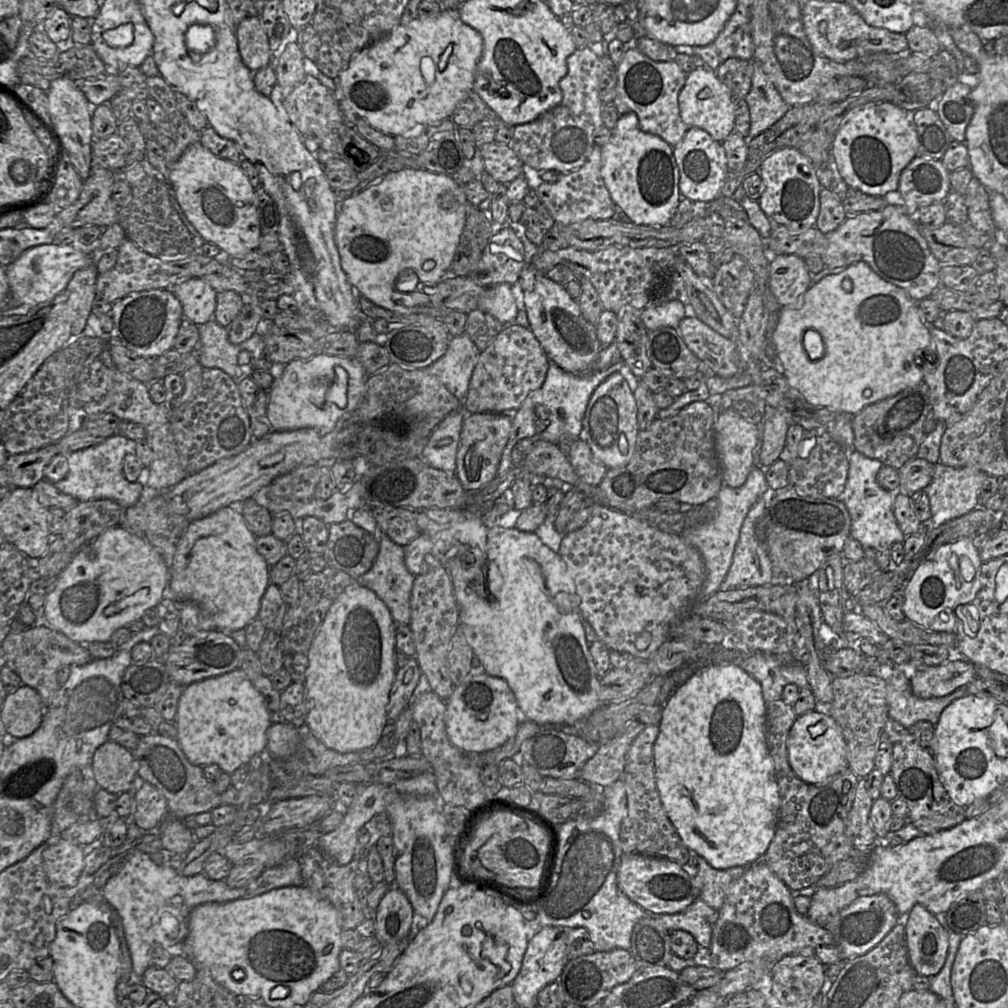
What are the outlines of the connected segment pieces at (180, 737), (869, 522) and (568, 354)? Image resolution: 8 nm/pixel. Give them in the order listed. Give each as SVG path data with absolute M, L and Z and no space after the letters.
M238 668L185 686L179 699L175 724L178 744L192 765L205 767L217 764L223 772L232 774L239 767L248 764L254 755L266 752L266 731L271 725L271 720L263 695L246 673Z
M849 451L849 471L845 489L840 500L845 504L851 518L851 537L858 540L864 548L876 550L891 548L897 542L904 542L906 536L900 529L893 511L893 501L901 491L883 489L877 482L877 473L884 465L877 459L871 459L858 452Z
M530 264L524 266L518 281L523 291L523 306L528 315L530 329L549 360L573 374L583 374L591 370L599 358L602 346L597 337L596 326L583 317L578 300L569 295L564 284L554 282L546 273L538 271Z

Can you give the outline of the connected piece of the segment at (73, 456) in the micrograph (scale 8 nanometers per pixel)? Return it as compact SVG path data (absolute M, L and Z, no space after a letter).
M115 434L98 445L71 452L67 455L69 465L67 475L53 484L78 501L110 499L119 503L123 509L133 506L144 492L144 481L129 482L125 478L123 460L129 451L131 451L130 440L121 434Z

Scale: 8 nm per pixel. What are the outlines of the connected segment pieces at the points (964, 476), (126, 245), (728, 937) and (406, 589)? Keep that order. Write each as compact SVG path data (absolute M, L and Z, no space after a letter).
M940 462L935 463L933 478L930 484L924 489L930 501L931 518L929 523L923 524L929 525L930 527L938 527L952 519L968 514L979 507L979 493L985 476L987 476L986 473L976 468L953 468L943 465Z
M125 239L118 250L115 266L98 274L96 282L97 299L113 303L130 293L152 289L171 289L190 278L201 278L201 268L212 258L202 253L192 253L181 260L163 260L140 249L133 241Z
M762 860L747 866L744 874L731 884L724 904L718 911L718 919L713 926L709 950L711 966L721 972L738 967L742 963L757 960L778 961L790 954L814 956L824 965L832 965L842 961L832 933L796 910L793 892Z
M380 533L379 553L371 569L356 580L377 594L389 608L396 623L409 625L411 619L410 599L415 576L405 565L404 549L405 546L397 544L386 534Z

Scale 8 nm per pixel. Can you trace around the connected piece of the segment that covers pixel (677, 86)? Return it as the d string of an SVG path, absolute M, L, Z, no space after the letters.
M628 45L617 67L617 76L613 104L618 113L636 113L642 131L661 137L674 148L688 129L681 119L678 106L678 96L686 82L687 74L674 60L657 62L643 54L635 45Z

